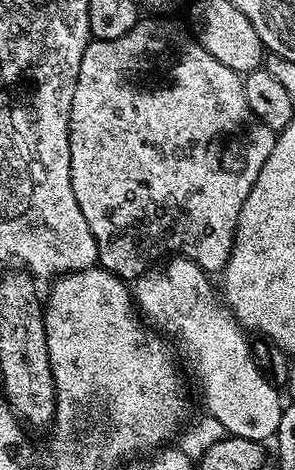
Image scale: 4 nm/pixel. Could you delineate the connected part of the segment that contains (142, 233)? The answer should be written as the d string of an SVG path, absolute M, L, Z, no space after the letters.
M146 18L139 21L128 33L124 33L124 37L116 37L112 41L94 39L84 49L70 114L72 193L76 193L76 205L80 205L84 221L88 221L88 229L92 229L92 237L98 246L98 263L119 279L133 281L149 271L163 257L190 259L200 265L203 271L218 273L226 266L234 244L234 230L238 224L240 209L256 181L256 173L260 173L264 161L268 161L268 153L272 153L276 135L268 129L268 125L258 120L252 109L248 109L248 97L244 97L242 84L243 76L239 72L228 69L228 65L220 65L220 61L216 61L216 57L212 57L208 49L201 47L189 30L181 31L176 24L169 23L169 18Z

